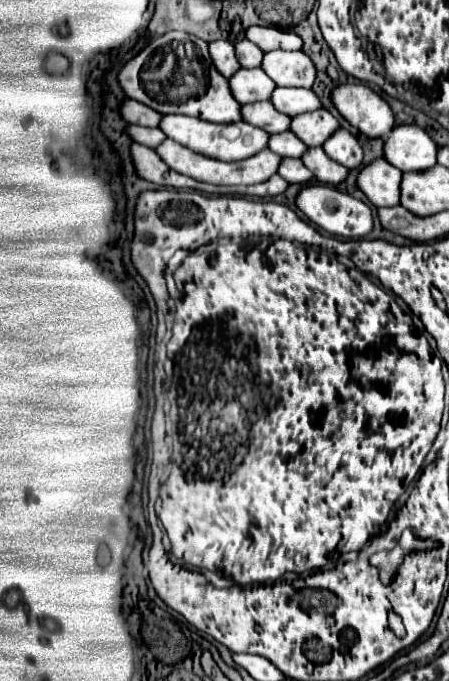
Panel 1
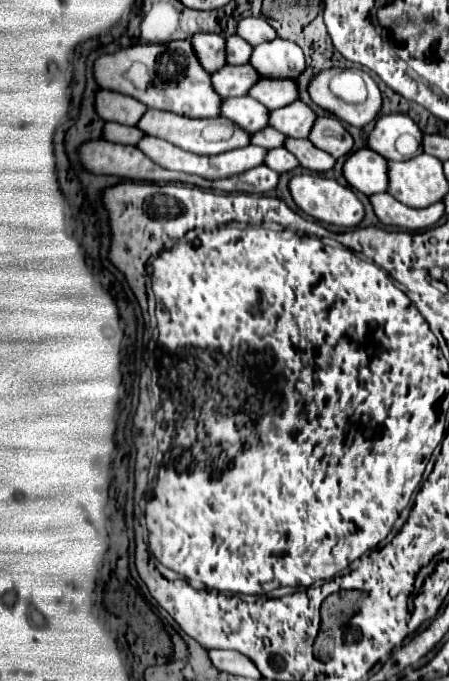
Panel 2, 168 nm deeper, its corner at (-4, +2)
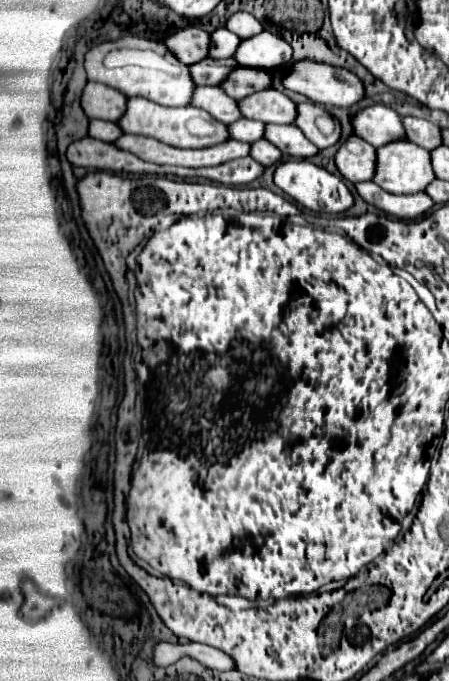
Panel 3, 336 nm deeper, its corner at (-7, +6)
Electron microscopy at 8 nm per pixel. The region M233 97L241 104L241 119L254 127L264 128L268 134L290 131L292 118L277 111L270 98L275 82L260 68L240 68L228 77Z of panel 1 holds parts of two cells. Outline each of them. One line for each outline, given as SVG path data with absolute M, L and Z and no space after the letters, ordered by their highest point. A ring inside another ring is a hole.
M240 68L228 77L229 88L239 104L270 100L275 82L260 68Z
M270 100L241 104L241 119L254 127L264 128L268 134L290 131L292 118L277 111Z

